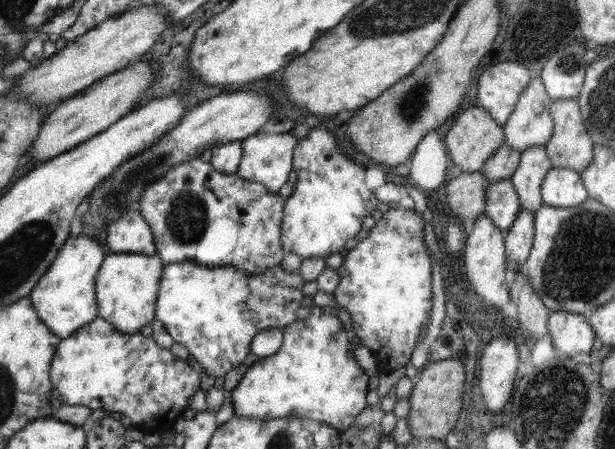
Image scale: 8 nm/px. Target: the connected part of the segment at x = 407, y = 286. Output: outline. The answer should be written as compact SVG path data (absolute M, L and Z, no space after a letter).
M399 207L388 210L376 217L374 227L366 231L362 239L355 241L344 252L342 264L337 268L338 284L332 292L335 304L344 308L350 315L351 326L357 336L357 344L366 346L377 362L376 368L381 373L393 372L402 368L410 360L414 342L428 320L430 312L430 256L424 246L422 234L422 216Z

